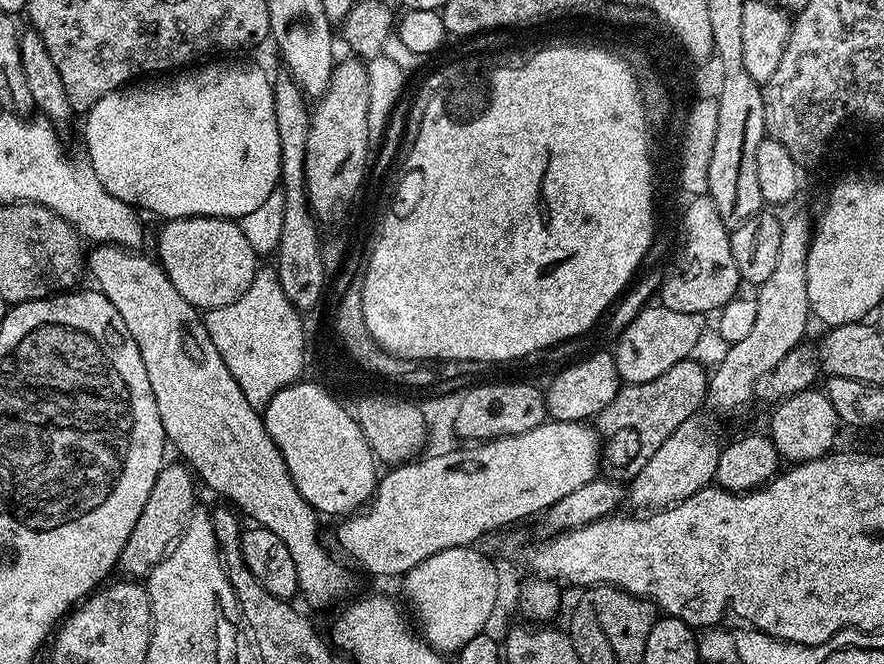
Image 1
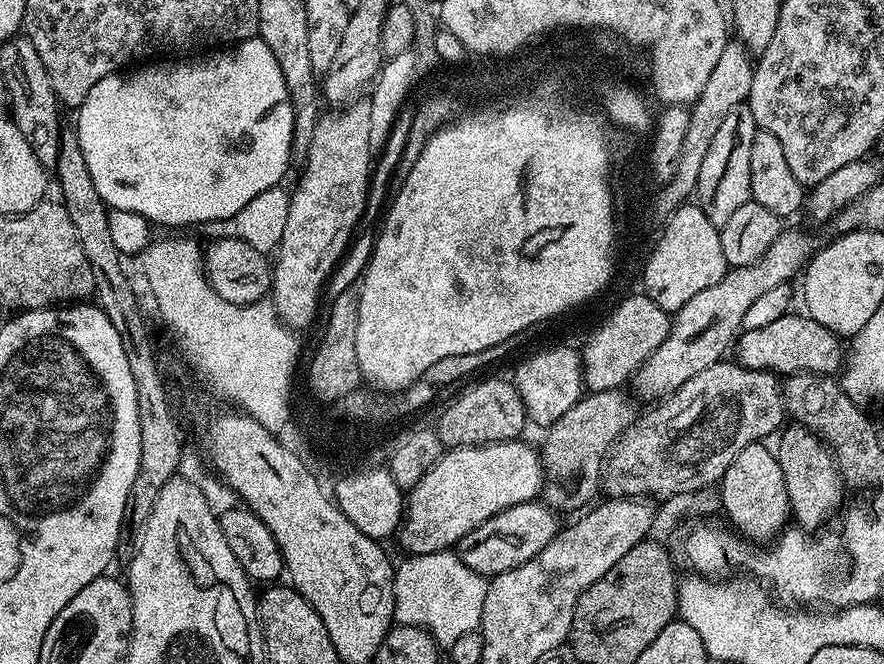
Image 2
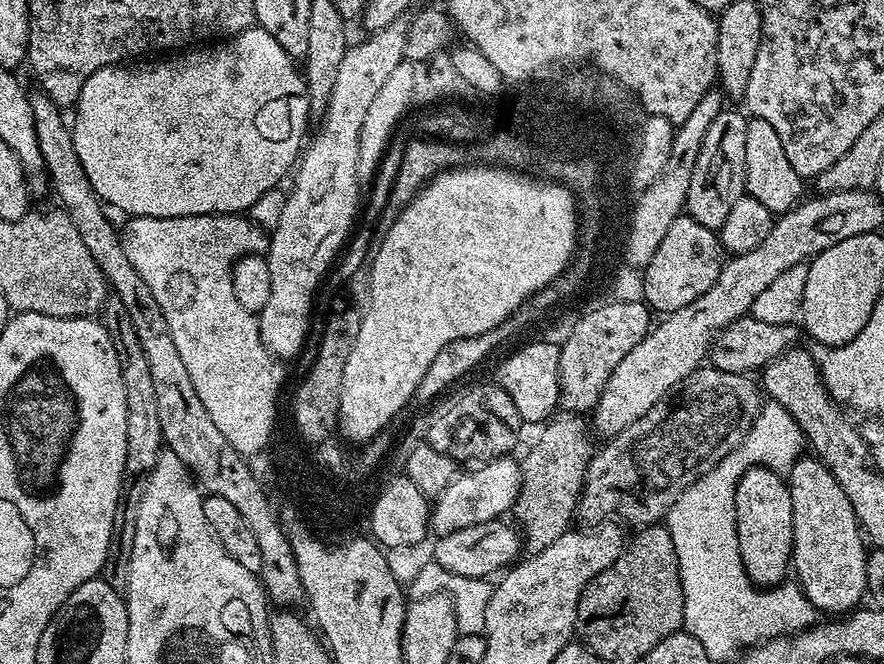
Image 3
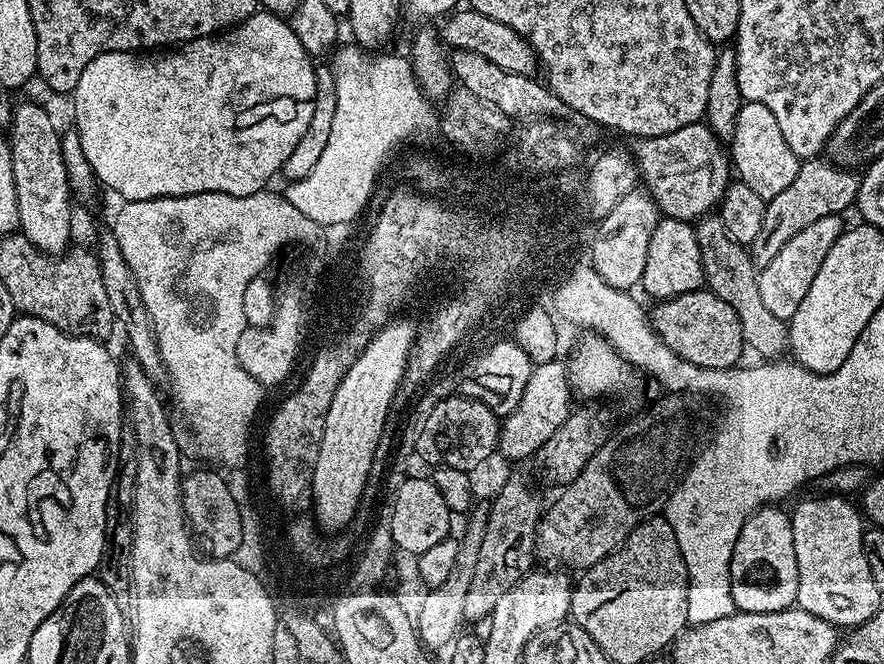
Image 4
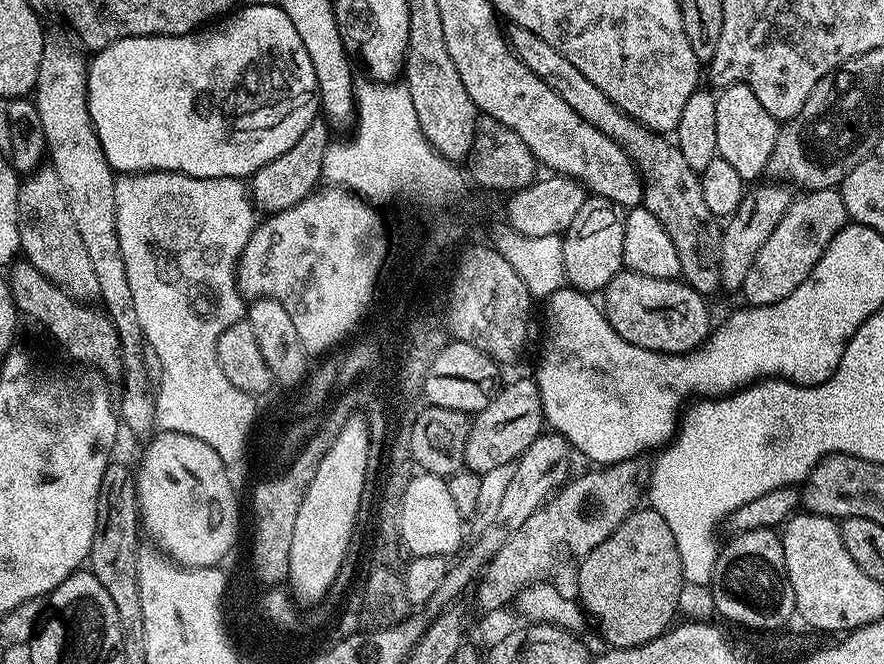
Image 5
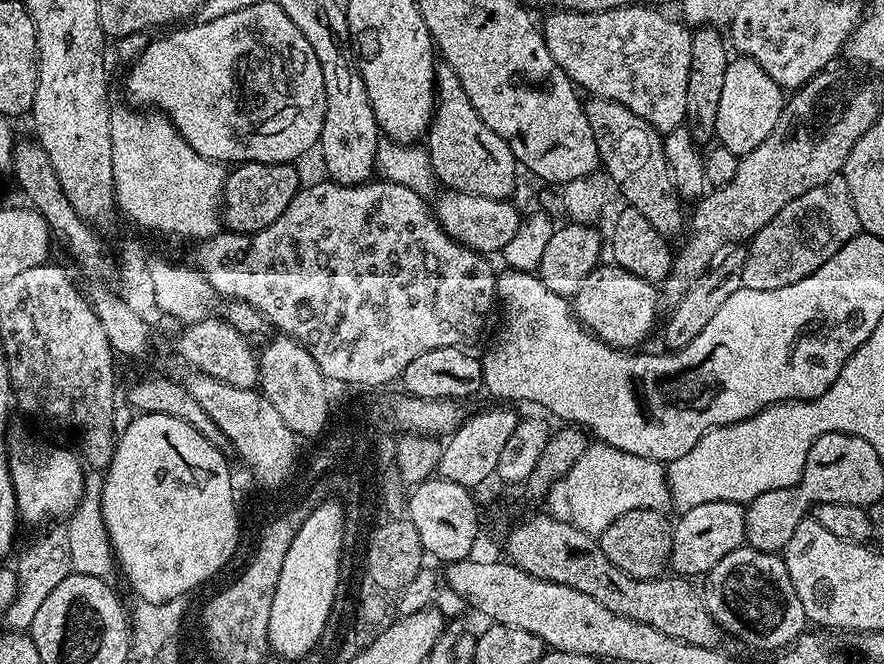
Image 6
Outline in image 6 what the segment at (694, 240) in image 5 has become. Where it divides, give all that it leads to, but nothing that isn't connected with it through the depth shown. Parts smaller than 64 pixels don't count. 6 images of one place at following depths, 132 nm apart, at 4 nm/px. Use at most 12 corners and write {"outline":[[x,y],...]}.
{"outline":[[585,103],[600,164],[664,236],[686,224],[661,133],[624,104]]}

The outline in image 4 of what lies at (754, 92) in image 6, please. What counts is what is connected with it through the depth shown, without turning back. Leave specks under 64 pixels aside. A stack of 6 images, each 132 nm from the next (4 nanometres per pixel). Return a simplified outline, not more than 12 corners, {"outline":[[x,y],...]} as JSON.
{"outline":[[741,103],[730,134],[739,183],[765,202],[790,186],[801,157],[774,114]]}

